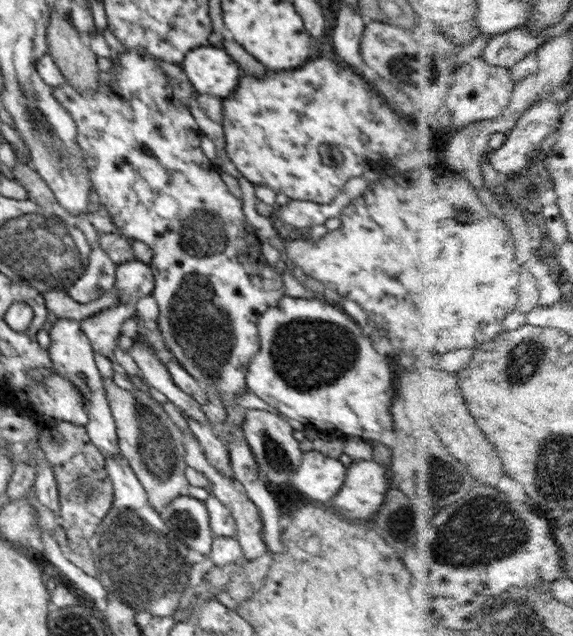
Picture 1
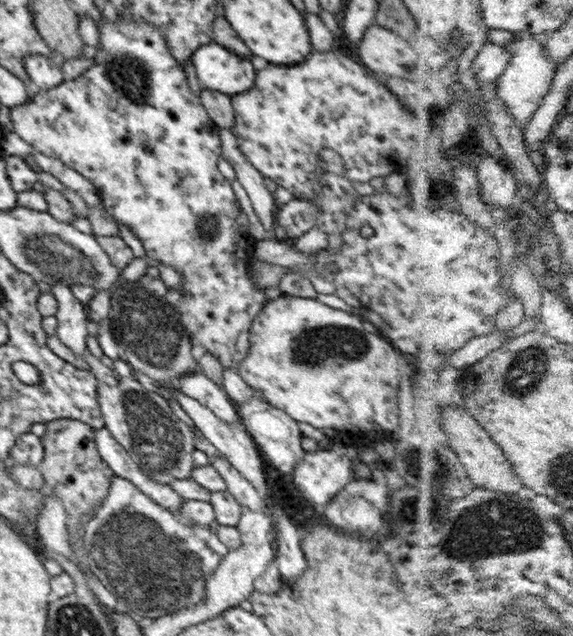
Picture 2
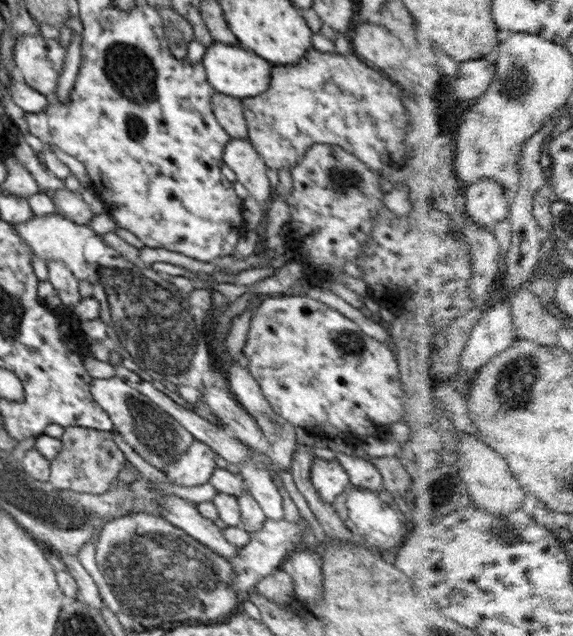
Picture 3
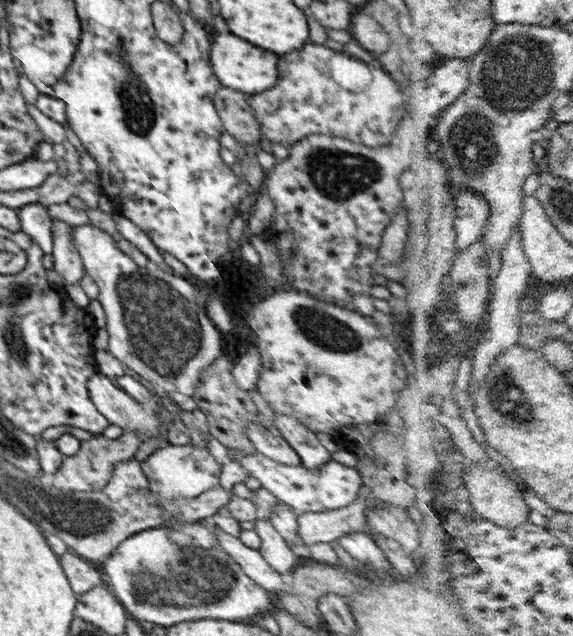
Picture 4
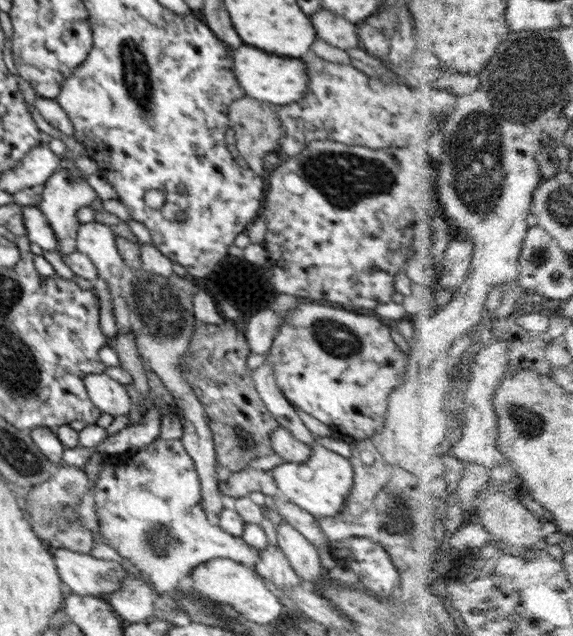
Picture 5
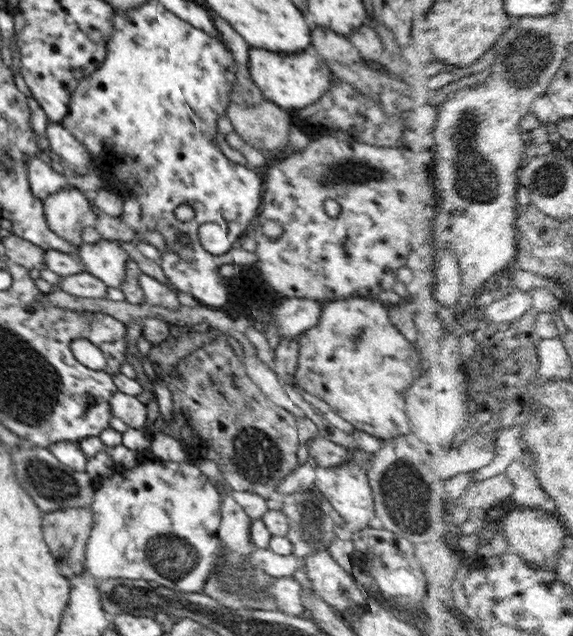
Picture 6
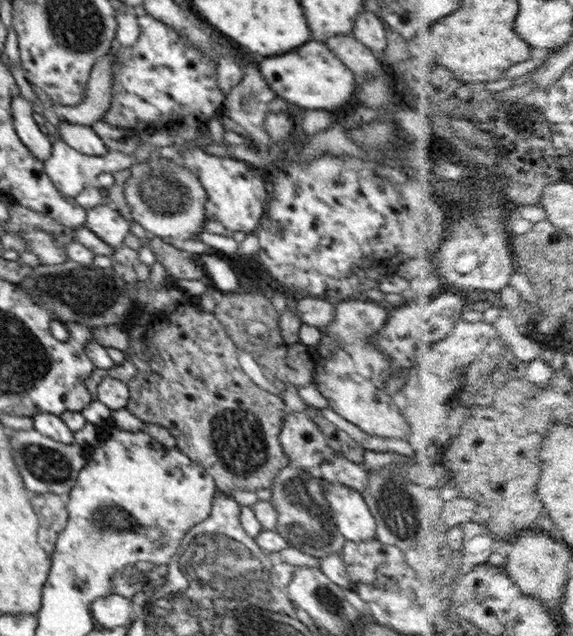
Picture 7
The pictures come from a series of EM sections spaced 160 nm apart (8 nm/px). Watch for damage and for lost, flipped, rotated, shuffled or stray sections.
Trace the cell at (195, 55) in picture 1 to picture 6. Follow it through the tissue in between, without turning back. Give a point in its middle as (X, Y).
(289, 82)

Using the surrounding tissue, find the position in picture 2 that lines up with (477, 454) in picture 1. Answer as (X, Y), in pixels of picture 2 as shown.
(483, 454)

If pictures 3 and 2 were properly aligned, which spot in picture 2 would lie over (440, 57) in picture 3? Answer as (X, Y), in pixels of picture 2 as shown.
(439, 58)

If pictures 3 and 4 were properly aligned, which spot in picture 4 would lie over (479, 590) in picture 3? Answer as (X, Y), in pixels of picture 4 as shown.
(493, 594)

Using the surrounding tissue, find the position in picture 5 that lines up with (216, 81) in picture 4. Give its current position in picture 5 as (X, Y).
(223, 88)

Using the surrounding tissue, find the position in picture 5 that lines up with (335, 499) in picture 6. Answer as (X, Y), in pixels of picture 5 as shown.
(318, 504)

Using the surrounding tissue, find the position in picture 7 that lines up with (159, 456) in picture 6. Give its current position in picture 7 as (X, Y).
(139, 436)

